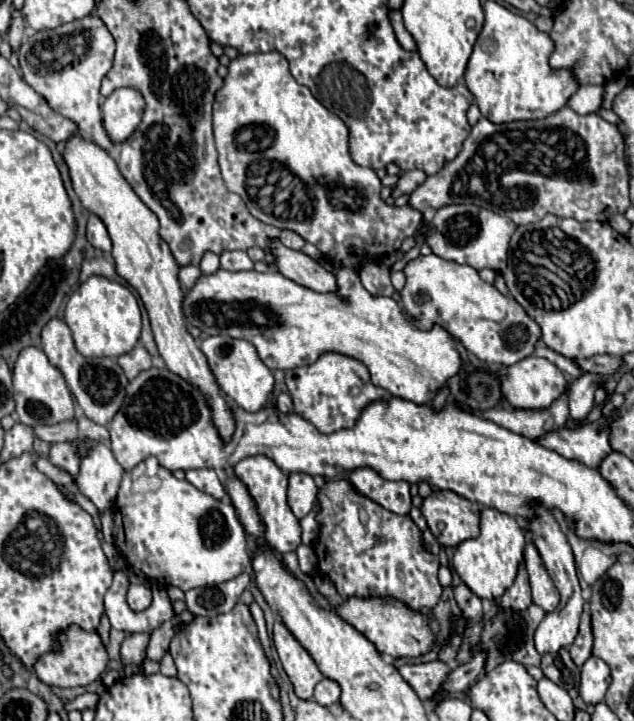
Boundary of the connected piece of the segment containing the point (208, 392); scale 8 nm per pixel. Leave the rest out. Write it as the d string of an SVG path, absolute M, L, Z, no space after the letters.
M76 135L76 137L68 139L64 159L70 167L72 185L74 185L76 195L80 197L82 205L88 211L96 213L104 221L104 225L110 233L112 257L116 261L116 273L120 277L124 277L140 293L140 299L150 317L150 325L154 331L154 339L156 339L160 357L164 359L166 367L172 373L176 373L178 377L182 377L190 385L194 385L204 395L204 399L212 411L212 425L218 431L220 439L224 443L228 443L236 429L234 413L208 367L206 355L200 351L198 343L188 333L186 315L182 311L182 301L184 301L186 293L178 281L180 267L178 267L168 243L158 233L160 231L158 217L140 201L140 197L136 197L132 187L124 181L122 173L118 171L116 161L104 149L100 149L96 143L84 141L80 135Z

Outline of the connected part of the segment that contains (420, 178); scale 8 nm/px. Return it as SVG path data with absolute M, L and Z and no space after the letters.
M412 169L412 171L402 173L402 177L400 177L400 181L396 183L392 195L398 197L398 195L402 195L402 193L412 193L420 183L424 183L426 177L428 177L428 175L426 175L424 171L420 171L420 169Z

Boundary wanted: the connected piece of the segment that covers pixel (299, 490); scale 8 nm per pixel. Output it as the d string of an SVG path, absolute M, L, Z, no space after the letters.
M292 473L288 483L288 505L296 517L308 515L318 501L318 485L308 473Z

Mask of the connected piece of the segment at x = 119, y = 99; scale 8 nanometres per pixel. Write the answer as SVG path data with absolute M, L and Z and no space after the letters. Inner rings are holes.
M120 87L102 103L104 129L112 141L120 143L130 137L142 121L144 99L136 87Z

